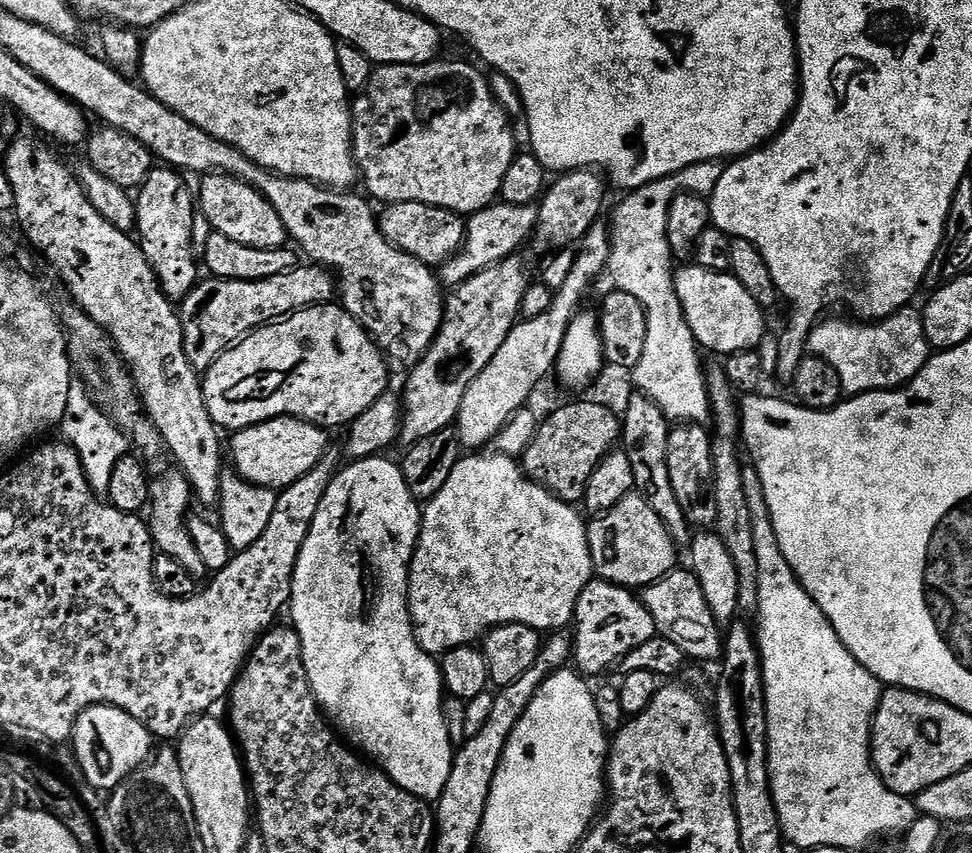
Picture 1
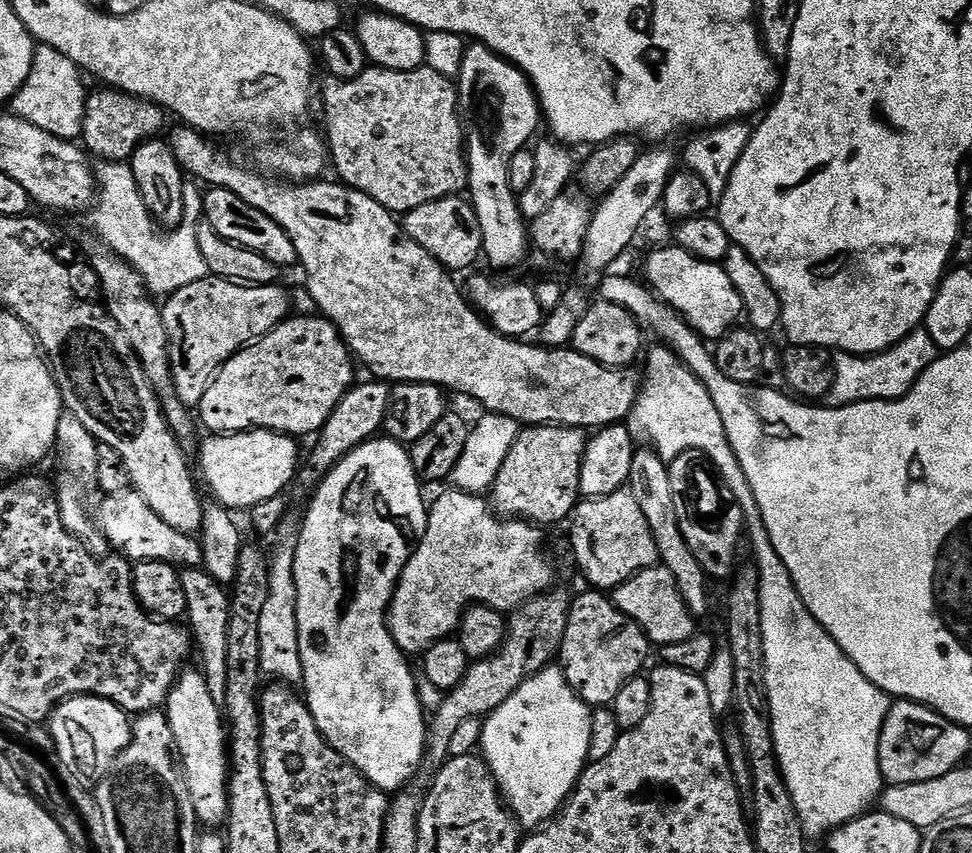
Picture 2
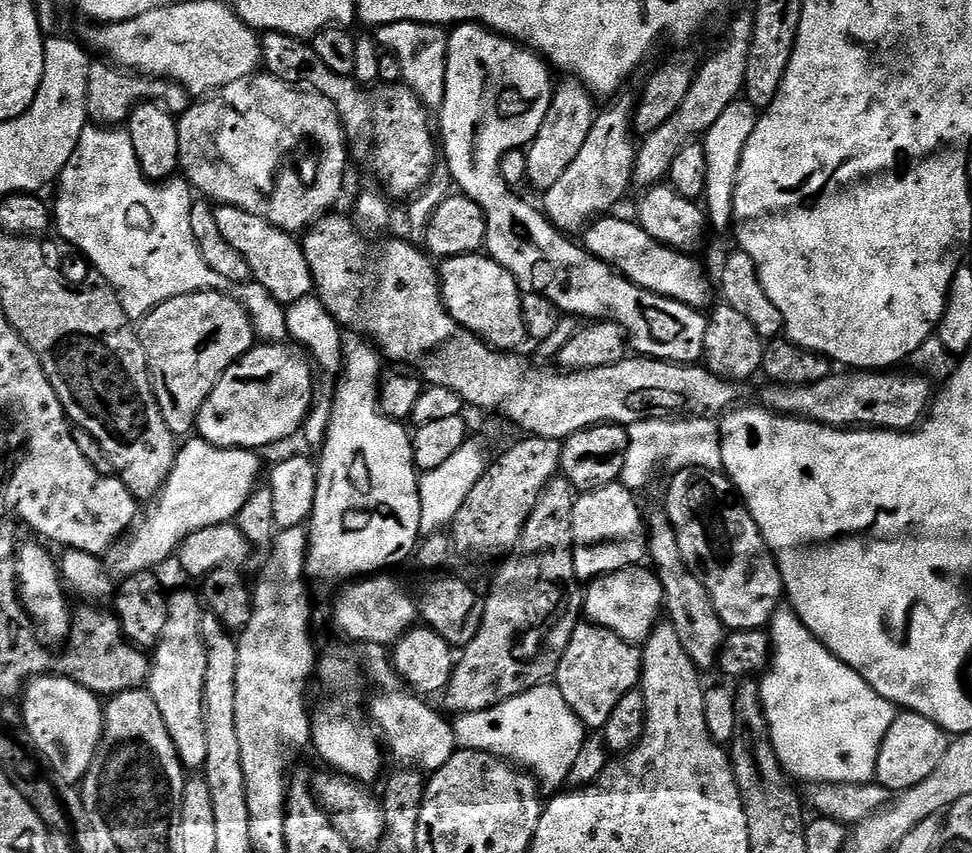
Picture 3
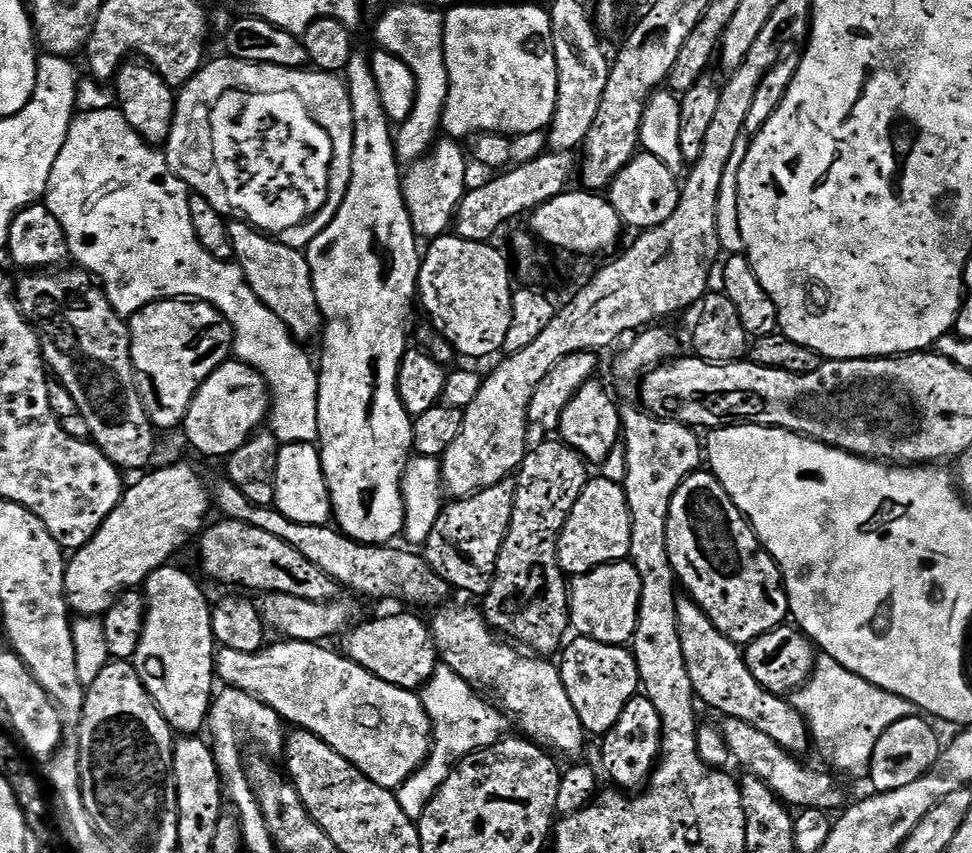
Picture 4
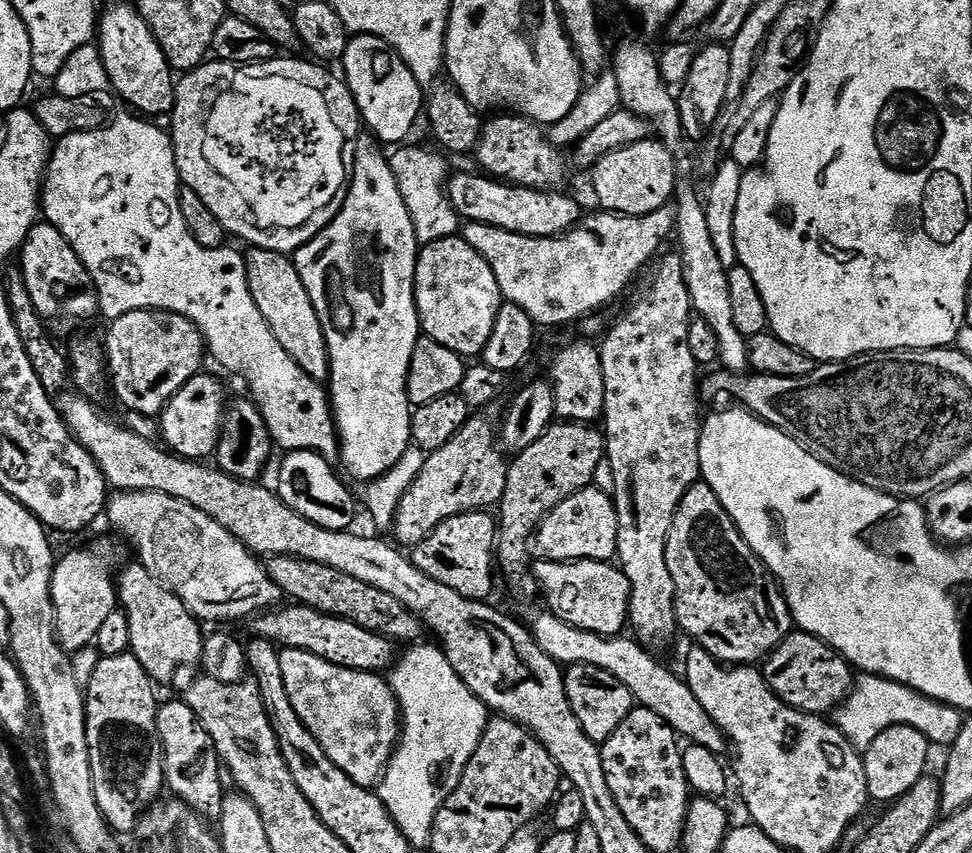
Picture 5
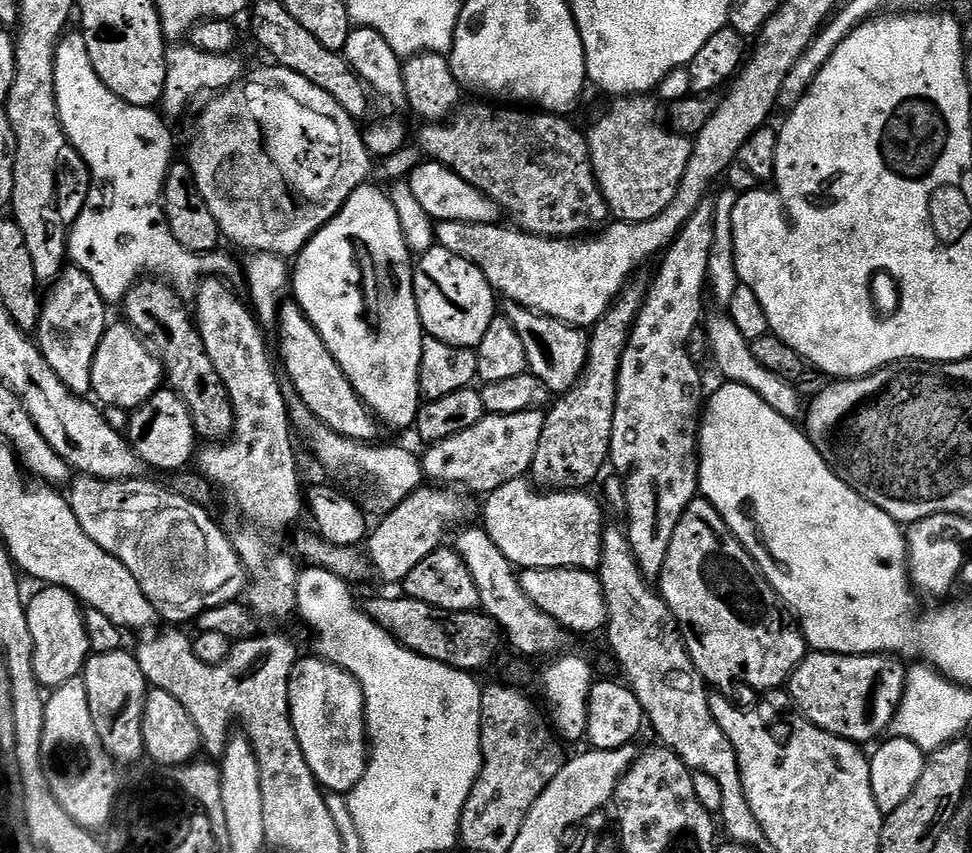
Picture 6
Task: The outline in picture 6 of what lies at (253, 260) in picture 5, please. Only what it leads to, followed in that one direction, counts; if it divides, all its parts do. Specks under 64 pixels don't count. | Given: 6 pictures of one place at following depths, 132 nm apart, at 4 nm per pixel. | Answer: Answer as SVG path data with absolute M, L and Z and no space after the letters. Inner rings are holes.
M295 302L281 303L280 314L278 317L278 333L279 332L280 332L280 356L278 352L278 360L279 363L282 365L283 375L286 377L286 380L287 380L286 375L288 375L288 380L290 383L292 383L292 385L290 385L291 391L299 394L299 396L302 398L302 402L310 410L310 414L314 414L315 416L317 416L318 419L321 420L321 422L323 422L326 426L330 426L330 430L334 430L335 432L338 433L339 436L345 436L346 438L350 438L351 440L358 440L361 442L375 441L372 439L374 439L376 436L376 428L378 429L378 421L372 409L369 408L368 405L365 404L364 399L362 399L362 397L359 396L358 393L356 393L356 391L354 390L354 386L352 385L352 383L348 381L348 379L346 378L346 374L338 366L338 362L330 354L330 350L326 346L326 342L322 342L322 338L318 334L318 330L314 330L314 326L308 321L308 319L306 318L306 314L303 312L303 310L301 310L301 308L297 304L295 304Z

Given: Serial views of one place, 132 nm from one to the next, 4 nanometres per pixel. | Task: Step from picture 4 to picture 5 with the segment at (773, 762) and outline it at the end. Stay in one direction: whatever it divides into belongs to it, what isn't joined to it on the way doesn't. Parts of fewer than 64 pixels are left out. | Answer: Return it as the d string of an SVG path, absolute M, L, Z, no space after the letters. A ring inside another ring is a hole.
M547 610L541 612L541 616L534 617L532 624L530 623L530 631L538 646L542 646L542 650L546 650L546 654L550 654L550 658L554 658L556 664L598 666L598 670L606 670L606 674L614 674L614 678L618 678L618 682L622 682L622 686L630 690L633 701L639 707L654 710L658 718L662 718L676 731L677 737L698 746L706 746L706 750L717 754L724 754L727 748L729 751L730 744L724 731L712 721L706 710L702 710L702 702L694 698L690 686L684 683L677 673L675 676L666 665L659 664L652 657L655 655L639 640L628 634L618 636L590 634L586 630L578 630L562 622Z

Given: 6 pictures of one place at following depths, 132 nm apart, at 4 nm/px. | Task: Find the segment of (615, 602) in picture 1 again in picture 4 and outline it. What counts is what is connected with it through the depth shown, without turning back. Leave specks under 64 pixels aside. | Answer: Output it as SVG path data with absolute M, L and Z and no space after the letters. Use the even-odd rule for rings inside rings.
M576 636L563 645L558 656L558 667L562 686L566 686L566 694L570 694L570 702L588 734L603 734L612 729L614 722L618 722L622 715L626 702L637 696L642 688L635 656L619 644Z

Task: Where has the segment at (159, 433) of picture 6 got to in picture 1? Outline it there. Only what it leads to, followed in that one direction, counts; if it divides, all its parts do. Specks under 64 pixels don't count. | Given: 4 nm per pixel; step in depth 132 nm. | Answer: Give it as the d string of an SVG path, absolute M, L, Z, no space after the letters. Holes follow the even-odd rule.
M336 302L314 304L310 308L293 312L291 316L286 316L282 320L265 324L264 327L249 332L243 340L233 344L232 347L227 348L220 356L217 356L216 361L206 369L202 376L204 401L206 402L206 410L212 421L216 423L217 429L232 428L233 433L241 432L243 428L249 428L279 416L297 416L299 420L308 420L312 424L319 424L325 430L333 430L332 428L338 427L339 424L344 426L356 420L358 414L362 414L362 410L370 410L370 406L374 406L374 402L378 402L378 398L382 398L382 394L389 391L388 368L390 369L389 361L386 359L380 345L372 339L368 331L343 306Z

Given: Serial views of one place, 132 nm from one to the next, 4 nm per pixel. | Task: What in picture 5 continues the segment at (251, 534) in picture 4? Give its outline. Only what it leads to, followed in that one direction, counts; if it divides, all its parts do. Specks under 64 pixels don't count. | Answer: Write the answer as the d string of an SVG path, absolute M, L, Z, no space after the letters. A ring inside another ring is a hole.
M273 556L267 561L266 567L270 579L289 601L305 604L327 616L349 620L354 622L354 626L362 626L362 630L370 630L387 640L401 645L404 643L404 646L412 646L425 639L424 623L413 612L406 610L406 606L402 606L396 598L378 590L378 586L366 586L366 582L359 578L342 574L342 570L333 570L330 566L299 560L293 556Z

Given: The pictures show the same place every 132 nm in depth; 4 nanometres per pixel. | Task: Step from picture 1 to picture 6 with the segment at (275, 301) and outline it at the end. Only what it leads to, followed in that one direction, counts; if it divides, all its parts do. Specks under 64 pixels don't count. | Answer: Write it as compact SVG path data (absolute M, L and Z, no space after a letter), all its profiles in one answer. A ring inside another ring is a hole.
M109 323L102 334L102 342L98 342L98 354L94 354L92 363L91 395L101 405L135 410L141 408L154 393L161 391L166 377L160 357L132 329L131 324L119 323Z

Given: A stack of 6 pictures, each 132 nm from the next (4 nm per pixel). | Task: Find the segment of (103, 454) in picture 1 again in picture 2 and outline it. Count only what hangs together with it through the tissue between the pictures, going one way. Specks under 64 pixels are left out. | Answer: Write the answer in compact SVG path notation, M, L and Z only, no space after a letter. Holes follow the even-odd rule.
M65 411L62 418L59 419L58 434L56 435L59 447L63 448L66 454L66 464L68 472L77 486L64 486L58 490L57 500L59 502L59 512L62 514L62 524L66 530L71 532L72 536L79 539L85 546L86 550L91 552L92 556L104 559L111 553L112 547L106 538L104 532L101 532L99 524L90 512L84 508L86 492L83 488L92 488L96 483L98 454L96 441L93 436L74 414Z

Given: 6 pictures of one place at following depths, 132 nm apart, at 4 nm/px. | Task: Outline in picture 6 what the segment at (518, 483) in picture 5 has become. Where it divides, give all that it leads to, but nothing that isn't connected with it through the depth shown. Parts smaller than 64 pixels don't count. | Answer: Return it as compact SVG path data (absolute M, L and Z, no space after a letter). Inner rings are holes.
M640 278L629 280L616 295L606 314L602 314L602 318L592 325L586 366L578 382L557 399L560 401L556 405L553 403L547 409L542 438L538 438L538 450L534 450L534 462L530 469L533 485L544 490L584 490L589 487L587 484L601 479L600 471L604 464L606 468L612 454L618 370L626 350L628 333L632 331L647 293L648 284L645 281L640 281Z

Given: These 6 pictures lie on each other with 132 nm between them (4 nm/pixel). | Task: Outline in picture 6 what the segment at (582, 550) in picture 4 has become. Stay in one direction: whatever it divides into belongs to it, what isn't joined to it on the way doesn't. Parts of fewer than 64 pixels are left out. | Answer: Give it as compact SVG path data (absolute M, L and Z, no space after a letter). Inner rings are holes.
M521 478L519 480L511 480L506 482L498 490L487 493L485 504L482 504L482 527L484 531L490 534L490 538L494 542L494 546L498 546L498 550L502 550L502 554L506 554L506 558L517 569L523 570L526 568L583 568L585 570L596 570L600 566L600 555L604 549L604 529L606 521L604 521L605 509L602 507L601 501L595 500L592 496L587 496L589 493L584 490L548 490L543 494L544 496L536 496L537 489L533 487L527 479Z

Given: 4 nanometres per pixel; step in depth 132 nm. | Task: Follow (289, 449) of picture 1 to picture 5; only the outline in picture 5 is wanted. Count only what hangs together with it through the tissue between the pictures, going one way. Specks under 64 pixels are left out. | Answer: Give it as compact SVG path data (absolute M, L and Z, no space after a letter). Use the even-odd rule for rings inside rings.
M100 540L92 552L68 552L52 569L52 602L56 615L56 637L64 651L73 654L91 645L102 622L118 608L118 580L112 576L115 564L125 563L124 552L108 540Z

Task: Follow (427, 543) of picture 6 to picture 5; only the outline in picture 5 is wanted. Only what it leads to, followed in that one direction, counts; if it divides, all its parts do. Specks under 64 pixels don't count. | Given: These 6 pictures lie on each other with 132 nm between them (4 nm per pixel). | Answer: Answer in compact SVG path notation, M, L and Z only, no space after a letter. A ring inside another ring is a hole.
M469 415L466 426L462 426L462 430L454 434L446 446L425 455L422 474L414 478L414 486L410 486L402 498L396 515L394 536L401 545L421 544L429 532L446 522L446 518L499 505L506 490L509 461L504 460L505 453L498 443L497 425L492 425L484 416L487 415Z

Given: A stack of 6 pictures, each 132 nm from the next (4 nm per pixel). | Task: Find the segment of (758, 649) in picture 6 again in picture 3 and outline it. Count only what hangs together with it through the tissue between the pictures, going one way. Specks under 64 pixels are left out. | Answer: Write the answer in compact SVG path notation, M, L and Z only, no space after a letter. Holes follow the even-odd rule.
M682 468L675 474L677 476L668 488L666 511L674 526L674 534L678 534L678 550L682 550L686 566L700 579L702 586L706 586L706 594L710 594L710 602L725 629L733 632L767 629L776 609L781 607L785 595L784 580L780 577L780 567L772 557L768 543L764 541L750 510L740 499L740 493L723 471Z

